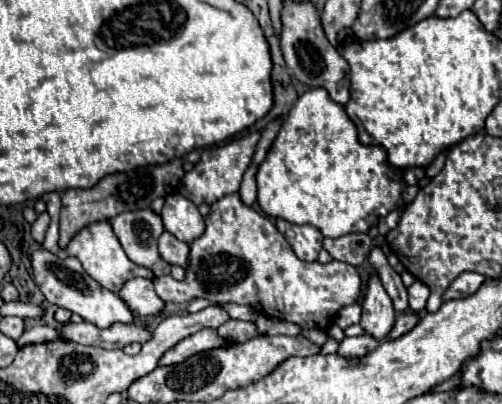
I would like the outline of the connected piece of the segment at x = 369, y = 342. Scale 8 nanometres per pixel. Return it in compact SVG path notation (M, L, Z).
M368 334L356 336L356 338L344 338L338 346L338 354L344 358L364 358L366 354L370 354L380 342L374 340Z

